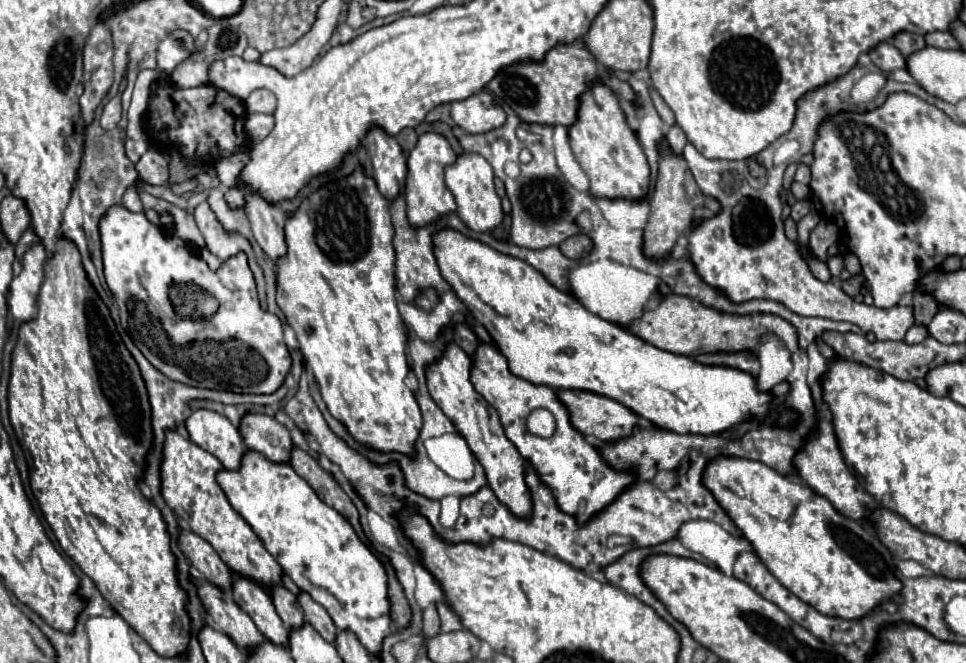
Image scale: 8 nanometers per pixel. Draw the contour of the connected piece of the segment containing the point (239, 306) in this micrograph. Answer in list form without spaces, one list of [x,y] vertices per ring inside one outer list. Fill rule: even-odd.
[[[118,204],[106,210],[98,230],[104,276],[120,310],[120,324],[156,370],[162,370],[170,380],[198,388],[246,394],[272,394],[278,390],[292,360],[284,344],[280,318],[258,304],[254,274],[244,252],[228,258],[212,272],[184,240],[166,236],[144,212],[136,214]],[[196,286],[218,300],[218,310],[212,316],[188,316],[188,306],[184,306],[190,298],[188,288]],[[162,288],[164,294],[184,288],[186,292],[180,294],[184,302],[176,306],[170,294],[162,300]]]

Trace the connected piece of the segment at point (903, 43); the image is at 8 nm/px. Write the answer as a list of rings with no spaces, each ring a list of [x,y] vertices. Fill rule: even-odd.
[[[898,32],[892,38],[892,44],[902,52],[902,56],[910,56],[916,50],[922,50],[926,46],[924,38],[920,34],[912,34],[912,32]]]

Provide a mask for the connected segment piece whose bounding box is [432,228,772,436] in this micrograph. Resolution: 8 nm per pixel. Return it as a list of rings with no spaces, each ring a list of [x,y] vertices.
[[[452,228],[438,230],[432,236],[434,256],[442,278],[466,304],[474,320],[488,330],[496,348],[508,360],[508,368],[514,376],[554,390],[572,388],[608,396],[630,408],[634,414],[650,420],[654,426],[676,434],[722,434],[748,420],[748,416],[762,420],[770,412],[770,392],[760,392],[750,374],[724,366],[704,366],[688,356],[676,356],[640,340],[618,324],[588,312],[578,300],[574,300],[574,296],[550,286],[538,270],[526,266],[520,258],[490,248],[478,240],[478,232],[472,232],[474,234],[468,236]]]

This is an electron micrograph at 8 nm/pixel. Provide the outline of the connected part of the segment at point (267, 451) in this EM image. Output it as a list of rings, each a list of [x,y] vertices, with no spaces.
[[[246,414],[238,426],[242,442],[246,448],[262,452],[272,462],[288,462],[292,440],[286,426],[282,426],[274,416],[266,414]]]

